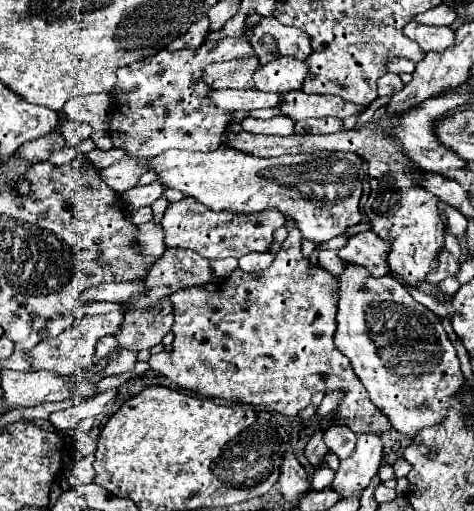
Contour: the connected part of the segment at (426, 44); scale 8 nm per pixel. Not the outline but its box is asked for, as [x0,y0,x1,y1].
[405,22,455,52]

